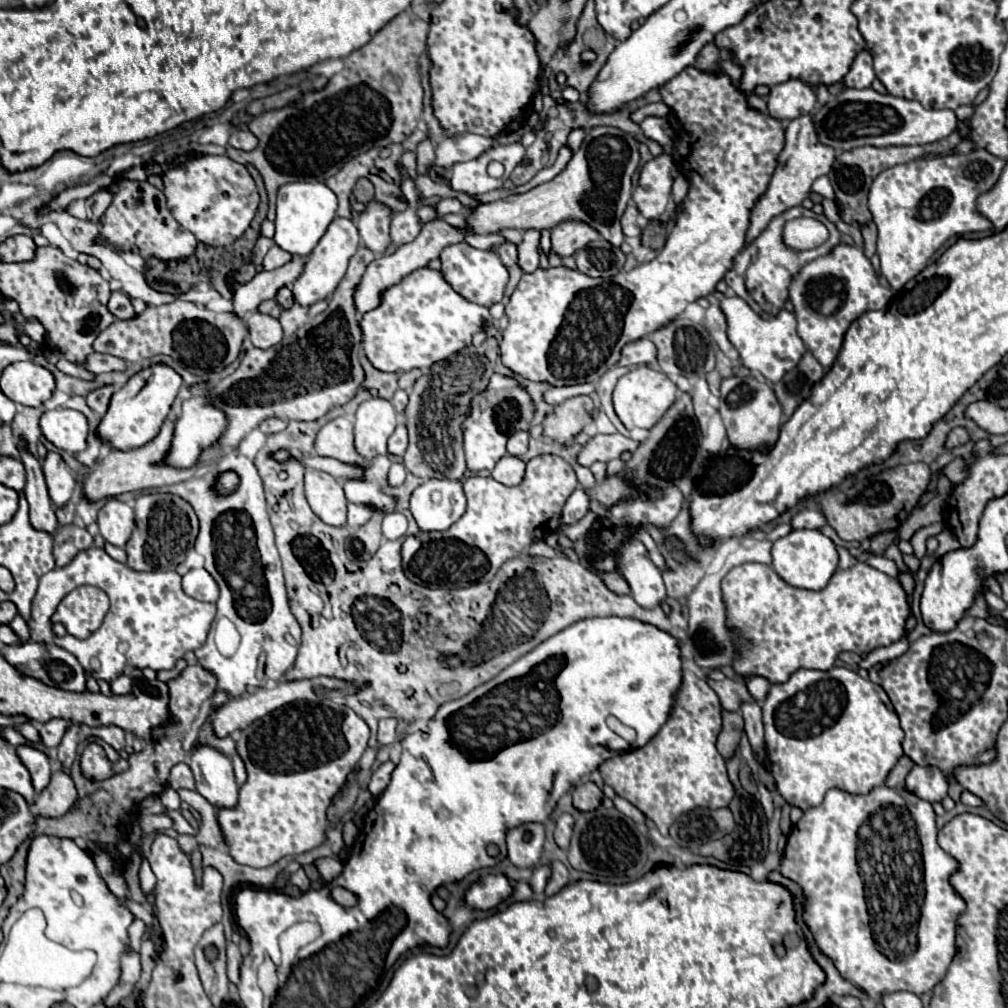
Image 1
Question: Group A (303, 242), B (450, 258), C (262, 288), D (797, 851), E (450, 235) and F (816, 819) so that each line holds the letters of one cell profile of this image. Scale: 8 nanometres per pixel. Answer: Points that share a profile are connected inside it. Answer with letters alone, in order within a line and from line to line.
A
B
C
D F
E

